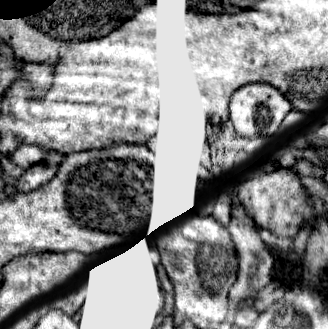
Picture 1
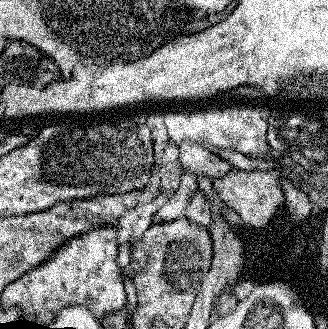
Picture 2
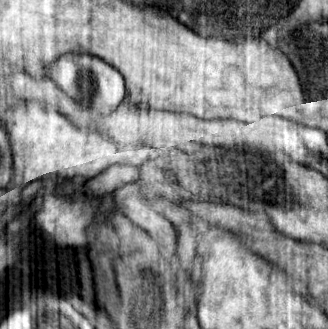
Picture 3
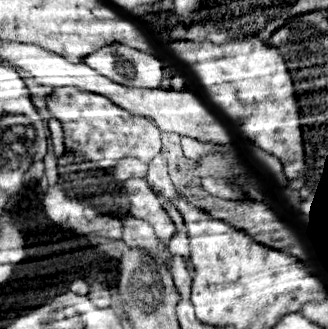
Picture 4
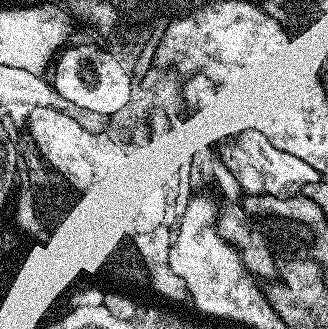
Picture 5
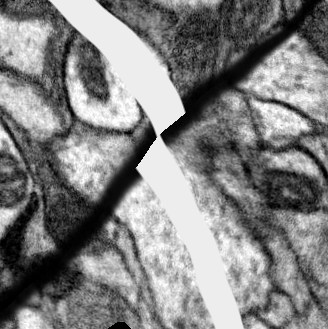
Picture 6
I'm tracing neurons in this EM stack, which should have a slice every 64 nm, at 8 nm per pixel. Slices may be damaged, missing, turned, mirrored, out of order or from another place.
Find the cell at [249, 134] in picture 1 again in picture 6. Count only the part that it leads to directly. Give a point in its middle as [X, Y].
[99, 91]

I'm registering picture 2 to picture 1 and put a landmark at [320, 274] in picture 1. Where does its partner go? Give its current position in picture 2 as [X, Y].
[296, 263]

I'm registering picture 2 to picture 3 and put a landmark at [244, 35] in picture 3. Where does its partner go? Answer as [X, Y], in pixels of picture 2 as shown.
[95, 56]

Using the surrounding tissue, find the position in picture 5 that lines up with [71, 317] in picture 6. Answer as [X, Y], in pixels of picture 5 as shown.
[159, 328]

